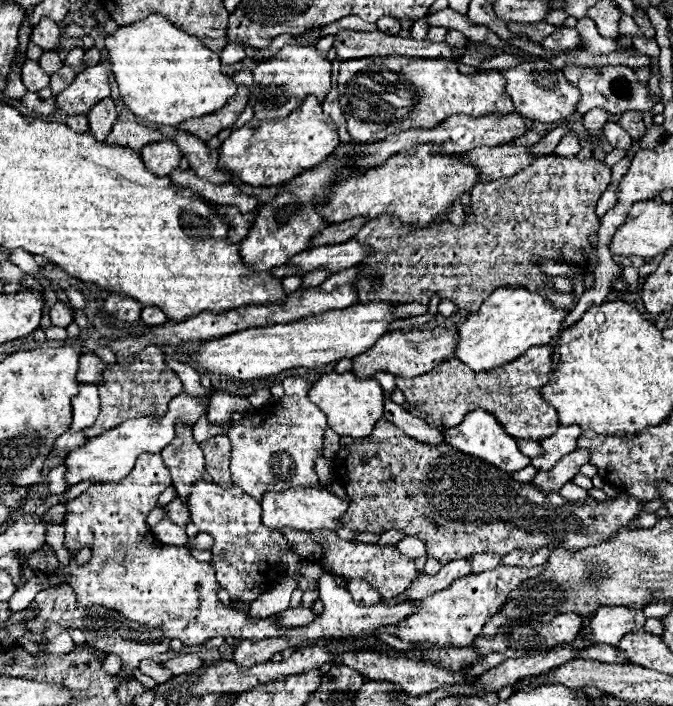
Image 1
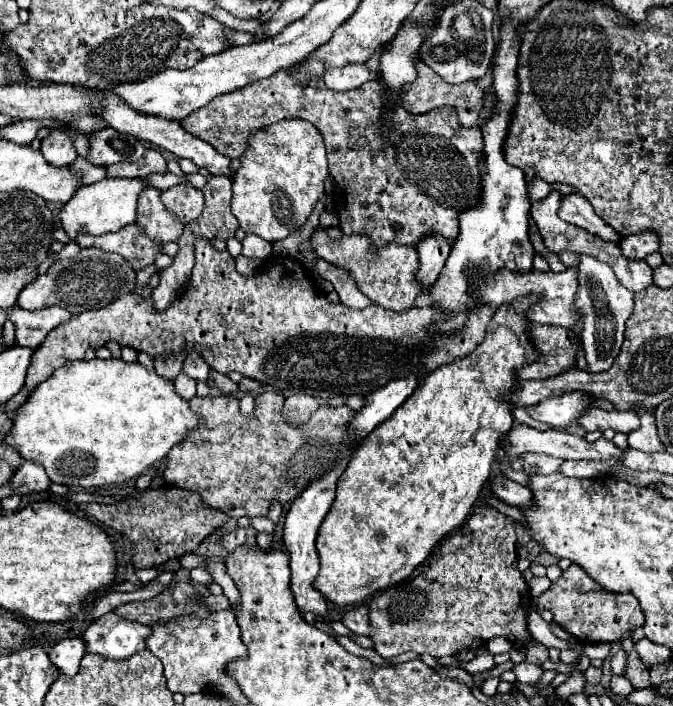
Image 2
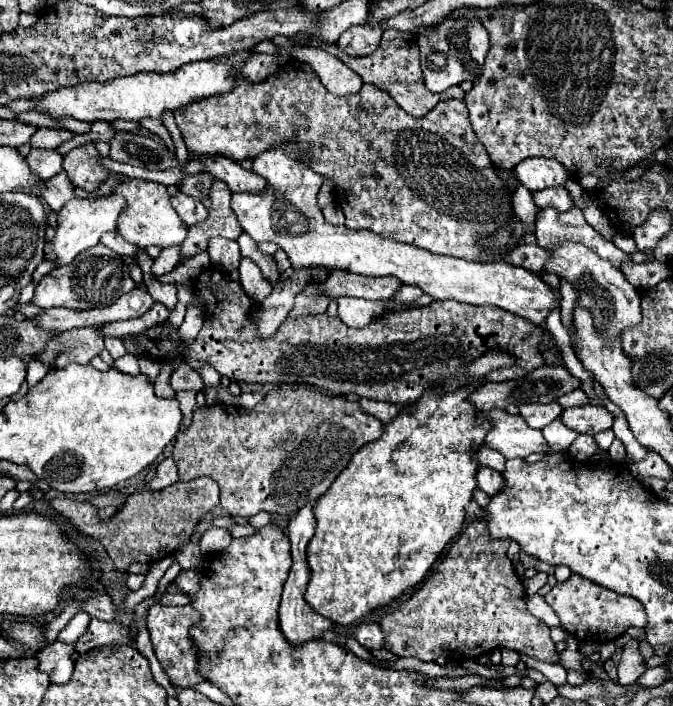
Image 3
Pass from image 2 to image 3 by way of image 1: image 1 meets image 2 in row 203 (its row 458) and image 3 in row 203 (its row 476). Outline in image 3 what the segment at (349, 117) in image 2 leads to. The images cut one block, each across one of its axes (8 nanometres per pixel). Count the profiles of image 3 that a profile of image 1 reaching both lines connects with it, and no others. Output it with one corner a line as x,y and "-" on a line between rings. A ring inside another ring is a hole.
292,60
262,82
248,82
242,78
226,94
180,106
180,110
174,110
174,118
192,156
222,154
240,162
256,158
278,144
298,144
302,150
308,150
302,162
334,182
336,202
344,210
348,228
372,230
384,238
472,262
500,260
500,250
488,248
486,238
508,226
508,222
512,226
512,246
518,246
530,232
516,218
512,194
508,194
488,152
480,146
468,122
468,108
462,100
438,102
432,112
414,118
406,114
388,92
374,84
364,84
362,90
352,96
334,96
322,86
318,74
306,62

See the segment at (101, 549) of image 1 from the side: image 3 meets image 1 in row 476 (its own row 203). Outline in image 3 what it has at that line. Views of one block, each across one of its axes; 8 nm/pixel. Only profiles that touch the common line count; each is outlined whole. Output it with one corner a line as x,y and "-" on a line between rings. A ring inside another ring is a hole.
126,176
120,184
116,184
114,194
122,196
126,200
126,206
120,214
120,218
116,220
116,230
118,230
118,234
122,234
122,238
126,242
136,244
138,248
146,248
152,244
166,248
166,246
176,246
176,244
184,242
188,228
184,226
184,222
172,208
166,186
162,186
158,182
148,182
148,180
138,180
138,178

